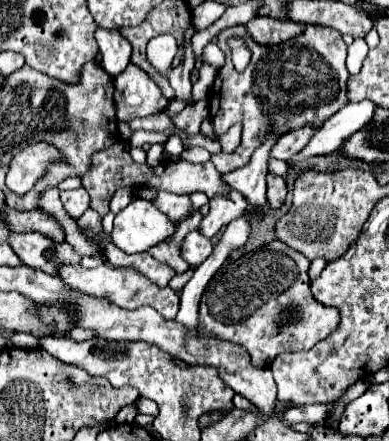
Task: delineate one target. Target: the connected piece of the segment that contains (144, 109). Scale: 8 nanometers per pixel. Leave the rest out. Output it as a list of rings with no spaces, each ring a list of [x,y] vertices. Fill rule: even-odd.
[[[132,63],[114,79],[114,85],[114,105],[118,121],[156,115],[168,107],[168,99],[162,95],[158,85]]]

